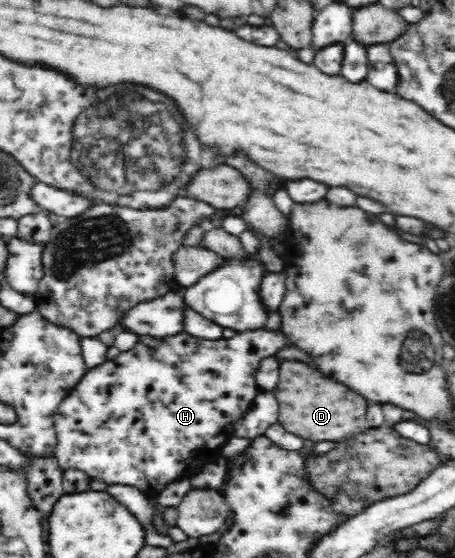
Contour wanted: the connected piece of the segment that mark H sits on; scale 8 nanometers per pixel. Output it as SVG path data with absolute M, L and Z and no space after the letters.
M263 327L240 333L237 332L230 339L221 337L220 339L207 340L191 336L185 332L165 338L139 335L134 349L125 352L120 351L115 356L115 359L106 360L101 366L95 366L91 370L88 369L87 373L81 378L74 389L66 396L63 396L63 400L54 415L54 429L57 436L54 456L57 458L58 465L63 471L71 469L81 470L87 476L91 477L91 480L103 481L107 485L122 484L135 486L141 492L153 496L153 499L157 498L158 494L169 483L189 477L185 472L179 472L179 464L183 464L185 460L189 460L195 450L217 451L223 448L224 442L227 442L227 439L233 436L233 426L245 416L254 398L261 391L256 382L256 373L261 360L267 357L275 357L279 351L291 345L290 340L284 336L281 330L267 330Z

